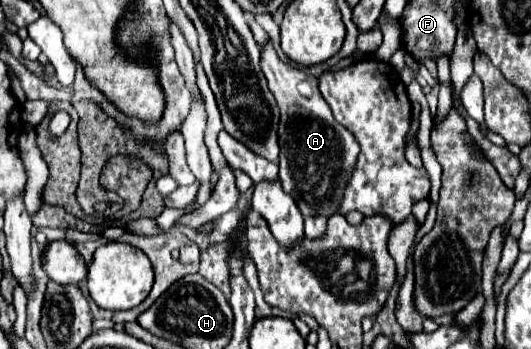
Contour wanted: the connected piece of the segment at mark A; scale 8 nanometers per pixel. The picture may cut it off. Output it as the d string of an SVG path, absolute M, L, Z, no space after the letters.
M273 44L261 48L261 72L279 106L279 180L283 190L291 194L303 216L333 216L339 210L343 188L351 176L359 154L359 144L339 122L335 122L329 106L317 88L317 78L283 62Z

